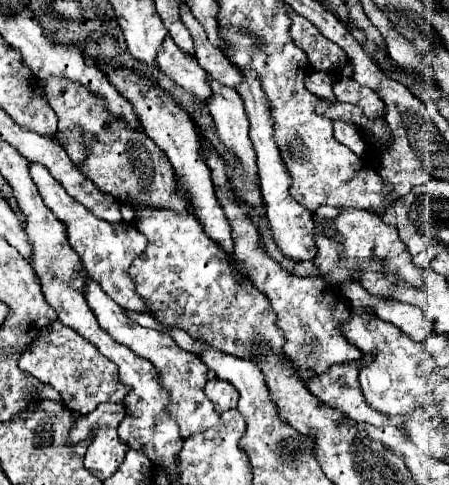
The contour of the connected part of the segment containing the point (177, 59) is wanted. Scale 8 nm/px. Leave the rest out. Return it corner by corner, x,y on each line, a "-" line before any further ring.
169,34
161,44
161,54
157,54
157,64
169,78
173,78
179,86
183,86
199,100
205,102
211,96
205,70
199,66
199,62
193,56
181,52
173,42
173,38
169,38

